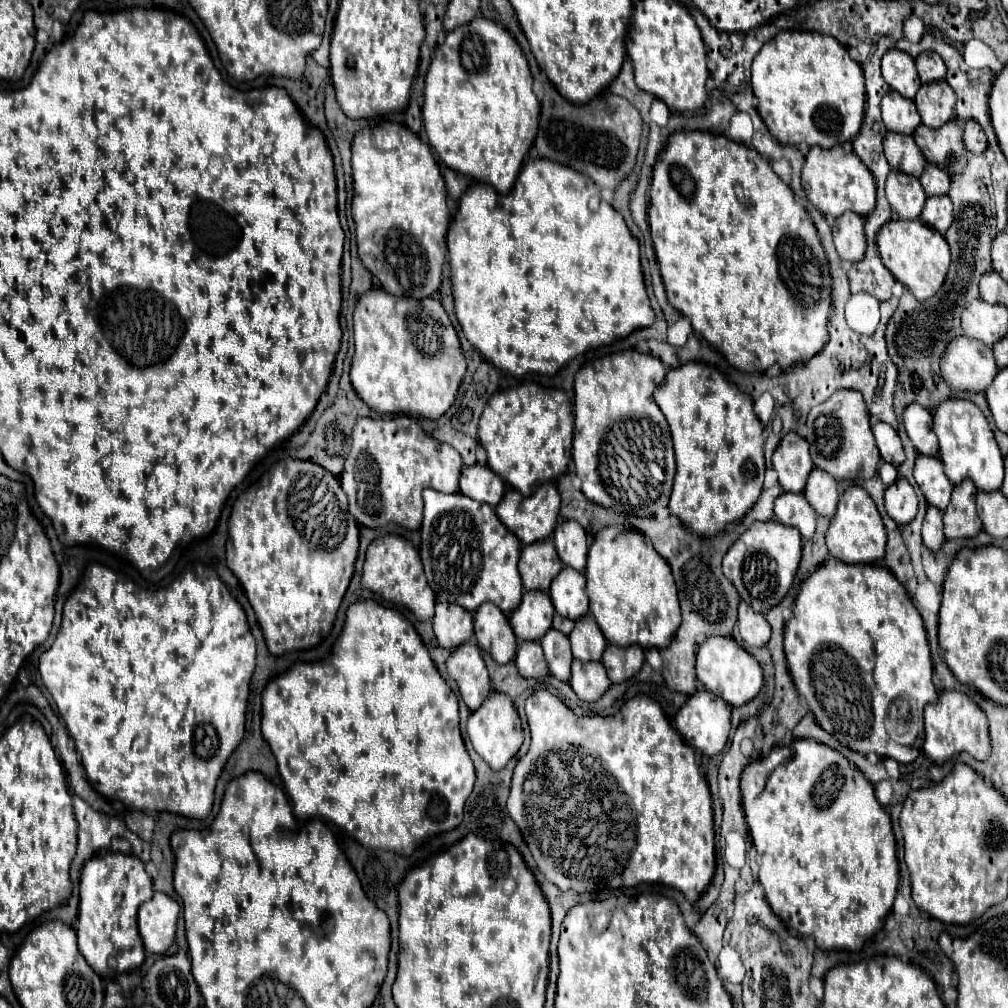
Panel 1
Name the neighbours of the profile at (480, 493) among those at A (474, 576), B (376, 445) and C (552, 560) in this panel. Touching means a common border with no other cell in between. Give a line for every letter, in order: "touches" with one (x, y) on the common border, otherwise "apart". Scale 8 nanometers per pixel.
A: touches (476, 500)
B: touches (458, 479)
C: apart

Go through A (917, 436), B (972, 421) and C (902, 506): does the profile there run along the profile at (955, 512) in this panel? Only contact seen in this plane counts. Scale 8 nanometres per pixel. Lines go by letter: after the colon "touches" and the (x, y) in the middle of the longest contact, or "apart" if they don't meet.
A: apart
B: touches (970, 480)
C: apart

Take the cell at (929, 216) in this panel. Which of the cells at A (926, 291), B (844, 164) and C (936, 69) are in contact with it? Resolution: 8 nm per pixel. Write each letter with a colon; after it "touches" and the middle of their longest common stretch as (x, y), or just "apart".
A: touches (931, 226)
B: apart
C: apart

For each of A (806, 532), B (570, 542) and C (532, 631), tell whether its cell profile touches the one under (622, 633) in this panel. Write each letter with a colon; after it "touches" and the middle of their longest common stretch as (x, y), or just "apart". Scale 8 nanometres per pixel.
A: apart
B: touches (586, 555)
C: apart

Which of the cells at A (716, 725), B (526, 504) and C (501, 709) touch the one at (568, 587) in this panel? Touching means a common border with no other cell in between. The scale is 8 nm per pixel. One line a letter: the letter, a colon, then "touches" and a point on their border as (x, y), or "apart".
A: apart
B: apart
C: apart

